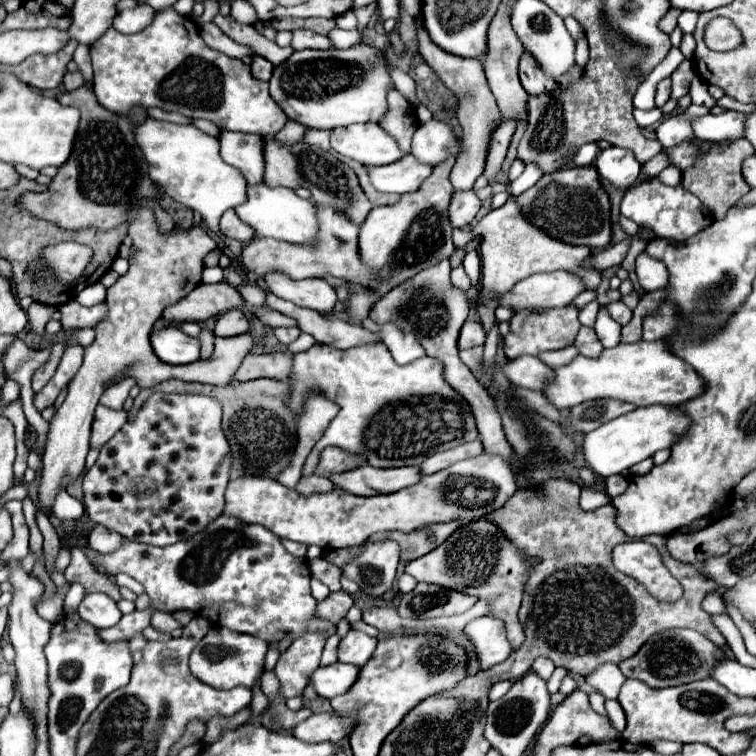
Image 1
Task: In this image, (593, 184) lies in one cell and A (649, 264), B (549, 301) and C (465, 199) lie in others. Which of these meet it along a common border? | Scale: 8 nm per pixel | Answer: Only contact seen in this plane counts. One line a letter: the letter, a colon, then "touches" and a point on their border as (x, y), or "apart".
A: apart
B: apart
C: apart

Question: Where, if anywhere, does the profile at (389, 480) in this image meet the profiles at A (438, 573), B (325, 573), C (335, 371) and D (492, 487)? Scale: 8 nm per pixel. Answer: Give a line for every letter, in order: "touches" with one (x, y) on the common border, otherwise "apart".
A: apart
B: apart
C: touches (391, 467)
D: touches (378, 494)

